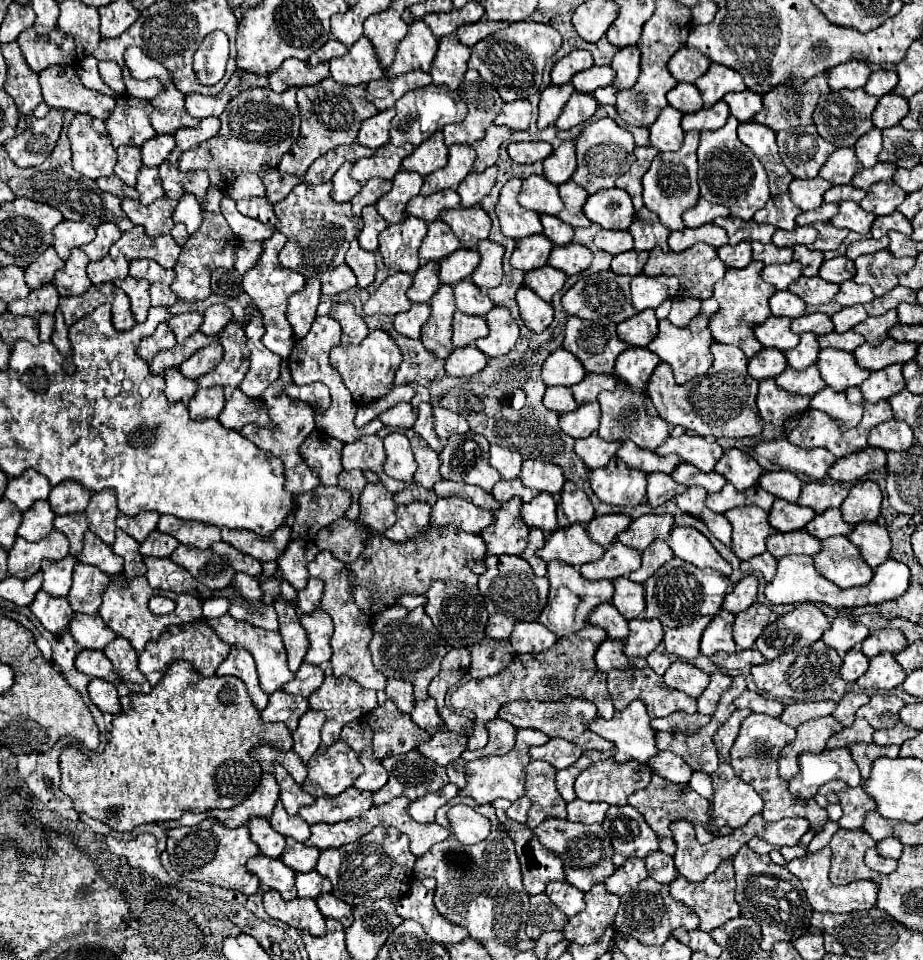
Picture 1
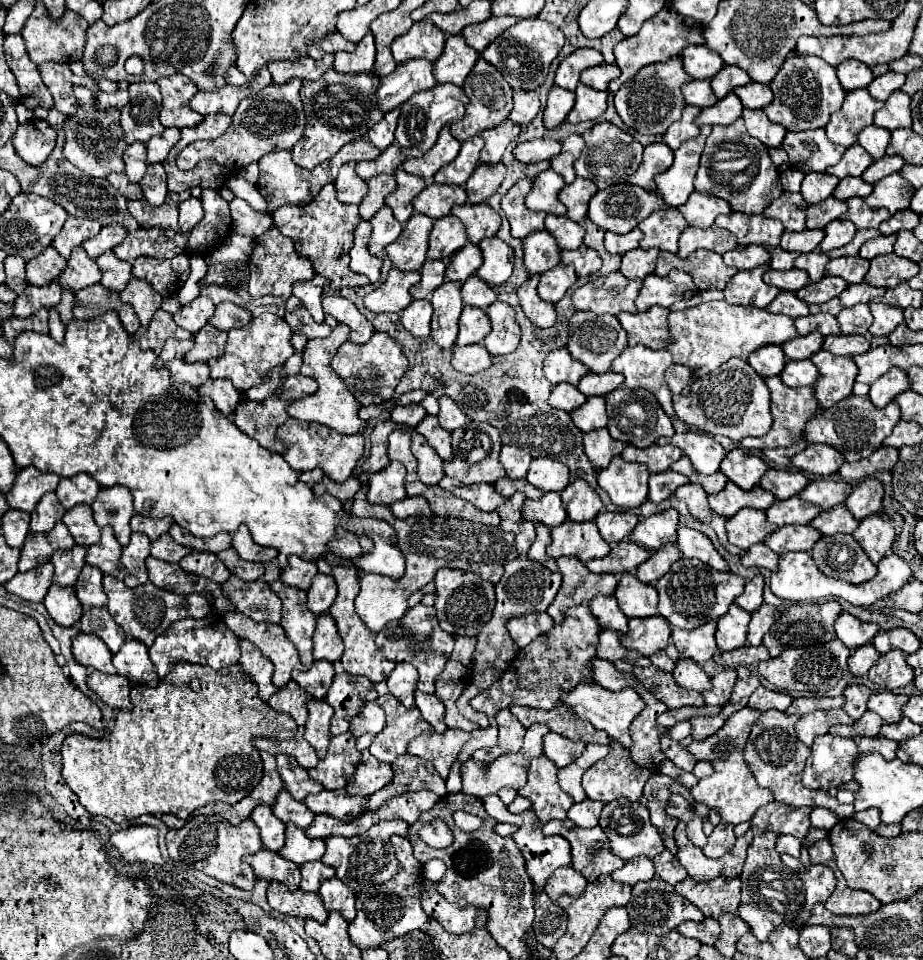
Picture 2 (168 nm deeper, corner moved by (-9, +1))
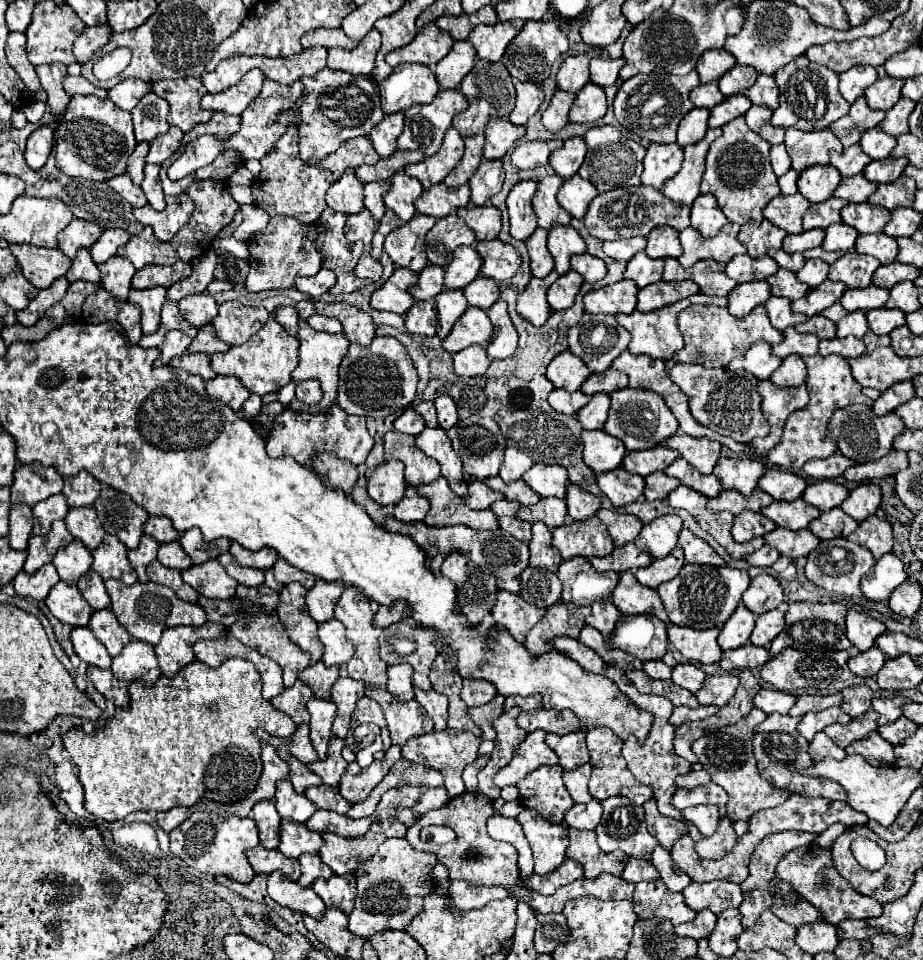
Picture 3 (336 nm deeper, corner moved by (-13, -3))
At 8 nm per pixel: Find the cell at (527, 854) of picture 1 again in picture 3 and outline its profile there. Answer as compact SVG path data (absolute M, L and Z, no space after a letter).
M524 809L516 821L522 825L524 835L534 851L534 873L546 875L558 869L566 861L568 829L562 825L552 825L534 809Z

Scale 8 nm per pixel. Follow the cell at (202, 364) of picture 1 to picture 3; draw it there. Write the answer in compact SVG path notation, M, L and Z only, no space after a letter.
M208 323L204 327L198 329L196 339L190 343L188 353L226 353L226 349L230 349L230 345L226 345L222 339L218 339L218 335L214 333L214 327Z

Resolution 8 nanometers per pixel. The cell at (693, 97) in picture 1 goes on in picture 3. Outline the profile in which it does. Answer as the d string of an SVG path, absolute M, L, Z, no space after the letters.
M706 83L706 85L698 85L692 93L690 93L690 101L696 107L704 107L704 109L712 109L714 105L724 101L724 95L718 91L716 83Z

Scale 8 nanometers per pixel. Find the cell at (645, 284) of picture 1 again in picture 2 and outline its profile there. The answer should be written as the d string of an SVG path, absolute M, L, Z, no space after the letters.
M672 271L666 277L660 275L648 275L644 279L644 285L640 289L640 295L636 299L638 311L646 311L654 305L670 307L672 303L680 299L688 299L698 291L694 285L694 279L688 273Z

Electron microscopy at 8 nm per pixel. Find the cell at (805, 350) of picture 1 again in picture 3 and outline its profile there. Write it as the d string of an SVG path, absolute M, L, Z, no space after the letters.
M794 327L784 331L784 341L778 345L772 345L774 353L778 357L788 357L790 353L796 353L800 357L810 357L818 353L818 337L814 337L812 333L798 333Z

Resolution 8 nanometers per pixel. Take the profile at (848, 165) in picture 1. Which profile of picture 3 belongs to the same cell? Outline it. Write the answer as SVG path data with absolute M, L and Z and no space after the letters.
M860 145L848 147L844 149L844 153L830 153L830 165L836 167L844 177L860 175L870 161L872 159L862 151Z

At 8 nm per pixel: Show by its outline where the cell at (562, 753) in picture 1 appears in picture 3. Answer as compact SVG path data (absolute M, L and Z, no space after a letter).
M584 731L568 733L568 735L554 735L554 733L550 733L550 735L546 737L546 745L558 755L560 767L562 767L564 771L574 771L574 769L578 769L582 763L590 761L584 737L586 737Z

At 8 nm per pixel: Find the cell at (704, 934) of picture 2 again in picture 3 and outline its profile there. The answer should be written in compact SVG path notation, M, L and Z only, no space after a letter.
M704 909L696 915L694 921L674 927L674 931L676 931L678 937L692 937L692 939L698 941L698 939L710 937L710 933L714 931L714 925L716 925L716 915L708 909Z

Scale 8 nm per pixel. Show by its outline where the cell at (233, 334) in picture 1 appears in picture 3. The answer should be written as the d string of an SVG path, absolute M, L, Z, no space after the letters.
M274 313L262 325L258 333L254 333L244 345L230 347L226 353L212 355L212 369L216 375L234 375L242 381L242 385L256 395L274 393L282 385L292 381L292 371L298 367L298 341L286 333L282 325L274 321Z

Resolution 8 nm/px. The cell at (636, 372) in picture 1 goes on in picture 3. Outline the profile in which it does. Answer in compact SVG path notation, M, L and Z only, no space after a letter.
M626 351L626 353L622 353L618 359L614 359L612 369L624 371L624 373L630 377L630 387L634 387L634 389L650 389L650 391L658 393L658 395L666 401L666 405L668 405L668 409L674 413L674 417L678 419L682 433L686 433L686 435L690 435L690 437L706 437L706 439L714 439L714 441L720 441L720 439L722 439L722 435L718 435L718 433L714 433L712 429L706 429L704 425L698 425L698 423L694 421L694 417L692 417L690 411L688 411L686 395L678 389L678 385L674 385L674 383L670 381L670 377L668 377L666 367L664 367L662 361L652 359L652 357L646 357L646 355L632 355L630 351Z

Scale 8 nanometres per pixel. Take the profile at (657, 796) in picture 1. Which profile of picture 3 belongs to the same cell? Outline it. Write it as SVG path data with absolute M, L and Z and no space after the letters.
M650 799L644 803L644 811L646 811L646 823L648 823L648 831L660 841L660 845L664 849L672 849L674 841L682 835L688 833L688 825L684 821L676 821L670 817L664 817L658 813L656 809L656 801Z

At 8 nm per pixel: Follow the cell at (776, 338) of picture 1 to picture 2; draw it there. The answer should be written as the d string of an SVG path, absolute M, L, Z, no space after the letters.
M708 301L692 309L672 311L668 315L668 321L670 335L674 337L674 345L670 345L668 351L672 353L674 363L690 367L694 377L714 371L718 365L726 363L732 357L746 359L748 353L762 345L782 345L790 337L798 335L790 317L774 315L758 307L738 307L726 301Z

